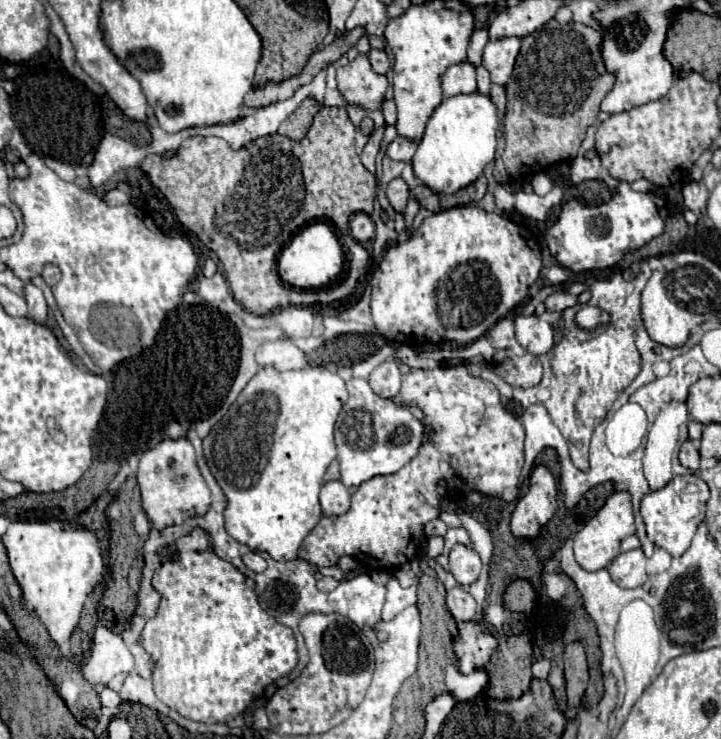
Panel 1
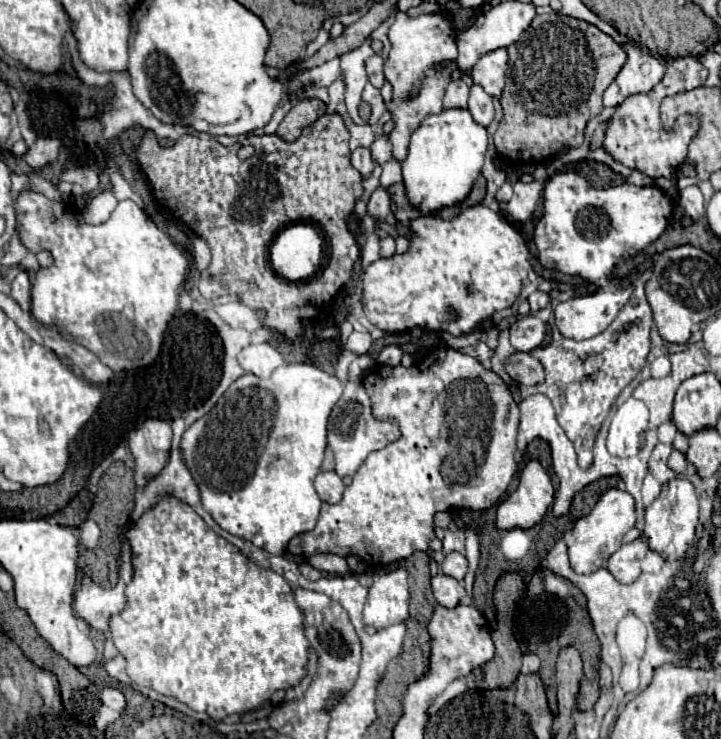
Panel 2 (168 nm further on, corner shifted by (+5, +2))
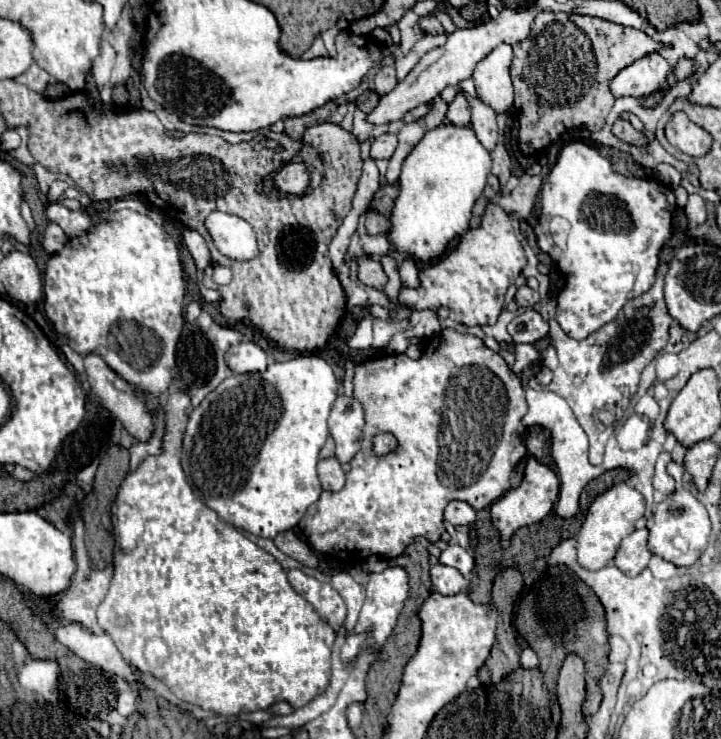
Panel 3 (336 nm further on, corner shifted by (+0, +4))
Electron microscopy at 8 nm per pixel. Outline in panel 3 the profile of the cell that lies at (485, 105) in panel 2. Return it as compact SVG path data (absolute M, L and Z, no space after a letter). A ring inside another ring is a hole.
M469 98L471 104L471 128L477 140L491 152L497 144L497 122L495 112L479 98Z

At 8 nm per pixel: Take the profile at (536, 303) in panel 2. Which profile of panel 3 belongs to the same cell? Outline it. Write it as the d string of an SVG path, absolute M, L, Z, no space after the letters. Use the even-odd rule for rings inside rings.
M521 286L521 288L517 288L517 292L515 292L515 302L517 302L517 306L519 308L533 308L533 304L537 304L537 300L539 300L539 296L537 296L537 292L535 290L531 290L529 286Z

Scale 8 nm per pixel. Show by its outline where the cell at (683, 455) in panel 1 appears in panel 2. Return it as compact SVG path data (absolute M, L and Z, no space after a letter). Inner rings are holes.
M672 450L670 458L668 458L668 466L670 466L674 472L682 474L682 472L686 470L686 466L688 466L688 460L686 460L686 456L684 456L682 452L678 452L678 450Z

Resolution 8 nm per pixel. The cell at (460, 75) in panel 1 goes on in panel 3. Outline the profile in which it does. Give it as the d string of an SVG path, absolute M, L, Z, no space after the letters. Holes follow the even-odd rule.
M457 94L447 110L447 124L455 124L459 128L469 128L471 124L471 106L465 94Z

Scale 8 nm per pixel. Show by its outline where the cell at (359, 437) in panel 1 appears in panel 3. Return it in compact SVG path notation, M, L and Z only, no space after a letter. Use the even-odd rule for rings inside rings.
M339 396L329 414L329 432L335 440L335 458L339 462L349 462L361 446L363 440L363 408L355 398Z

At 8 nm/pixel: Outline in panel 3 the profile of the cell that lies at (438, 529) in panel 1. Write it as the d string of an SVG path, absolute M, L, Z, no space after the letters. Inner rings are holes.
M449 502L445 508L445 520L453 526L459 524L471 524L475 520L475 510L467 502Z

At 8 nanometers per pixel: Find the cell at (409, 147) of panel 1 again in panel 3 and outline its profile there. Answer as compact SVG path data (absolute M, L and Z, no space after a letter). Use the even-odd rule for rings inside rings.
M381 134L371 144L371 158L389 158L397 148L397 136L395 134Z

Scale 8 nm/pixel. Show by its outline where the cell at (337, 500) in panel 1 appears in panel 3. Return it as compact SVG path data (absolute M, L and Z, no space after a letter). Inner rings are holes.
M325 458L317 462L317 474L321 480L323 490L341 490L345 484L345 472L341 468L341 464L335 458Z

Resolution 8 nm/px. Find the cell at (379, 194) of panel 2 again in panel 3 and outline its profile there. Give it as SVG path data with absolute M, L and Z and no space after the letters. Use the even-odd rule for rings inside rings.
M367 212L365 230L367 230L367 234L383 234L389 230L389 220L385 216L381 216L379 212Z

